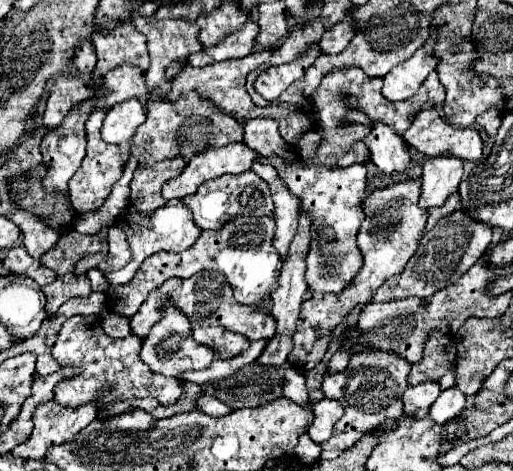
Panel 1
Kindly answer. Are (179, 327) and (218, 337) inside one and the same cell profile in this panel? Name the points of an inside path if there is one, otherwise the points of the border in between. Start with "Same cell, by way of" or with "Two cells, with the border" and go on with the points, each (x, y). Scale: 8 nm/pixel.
Two cells, with the border (193, 325), (192, 332), (194, 338), (199, 343), (202, 343), (202, 346), (210, 347), (210, 350), (214, 351), (217, 361)

